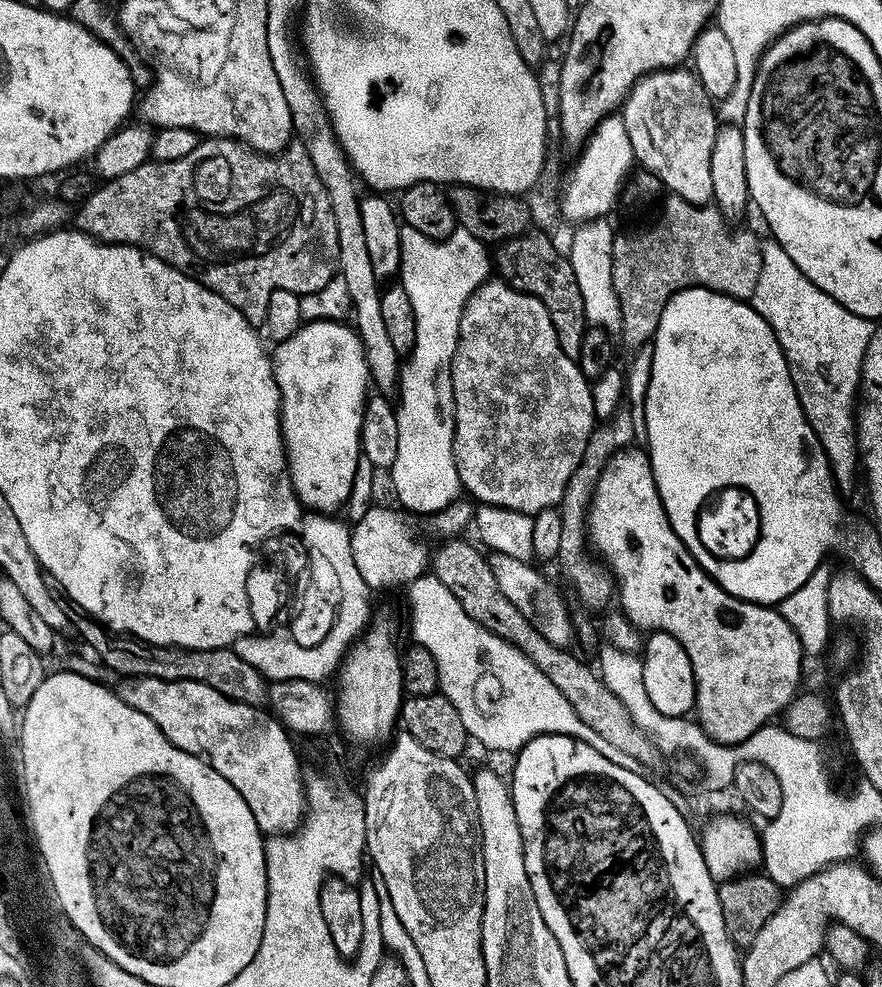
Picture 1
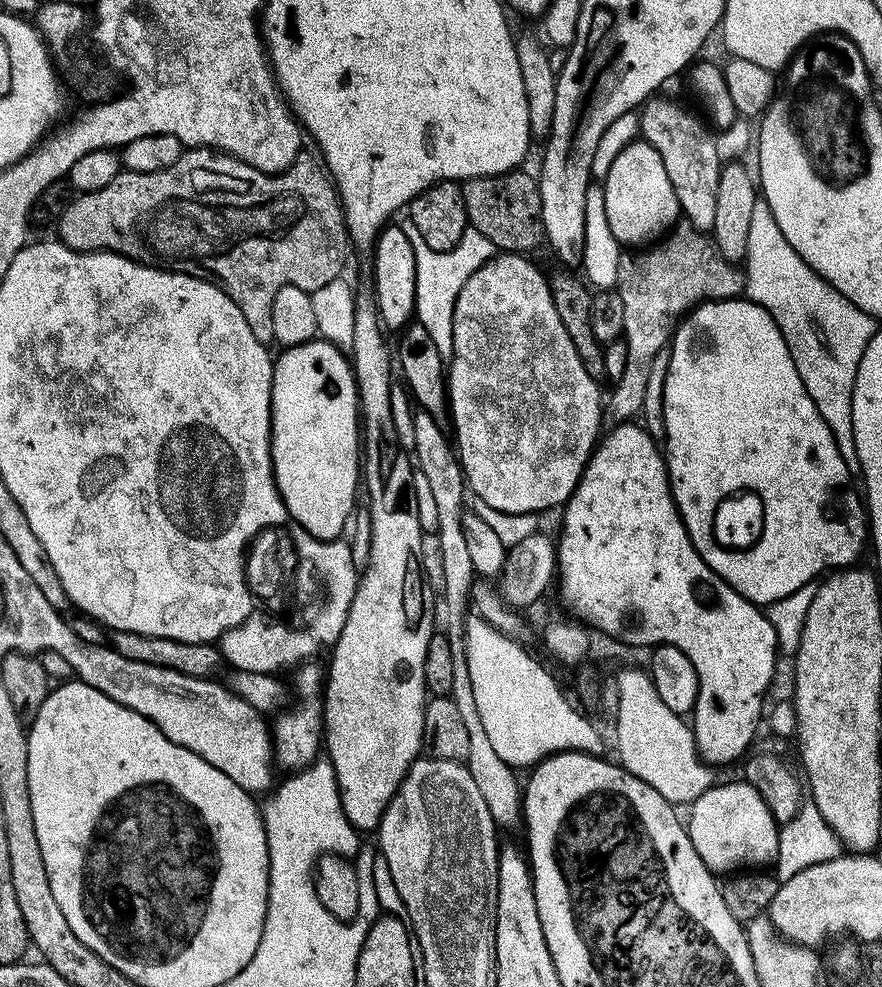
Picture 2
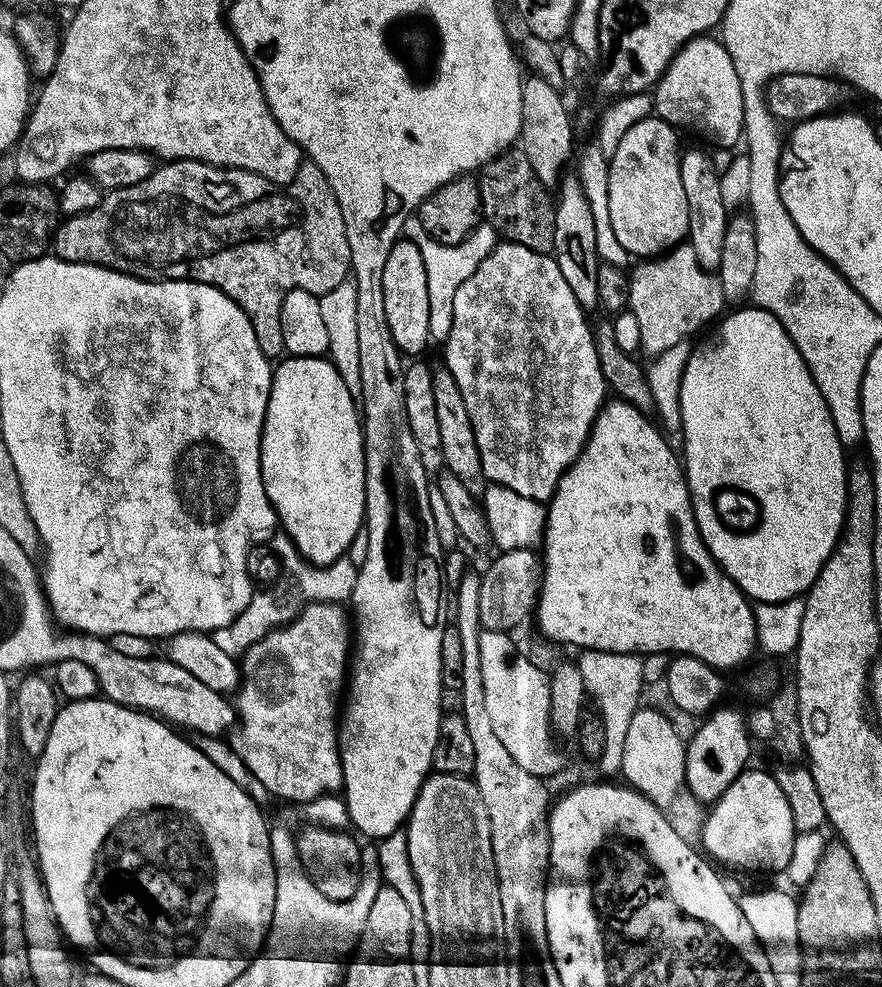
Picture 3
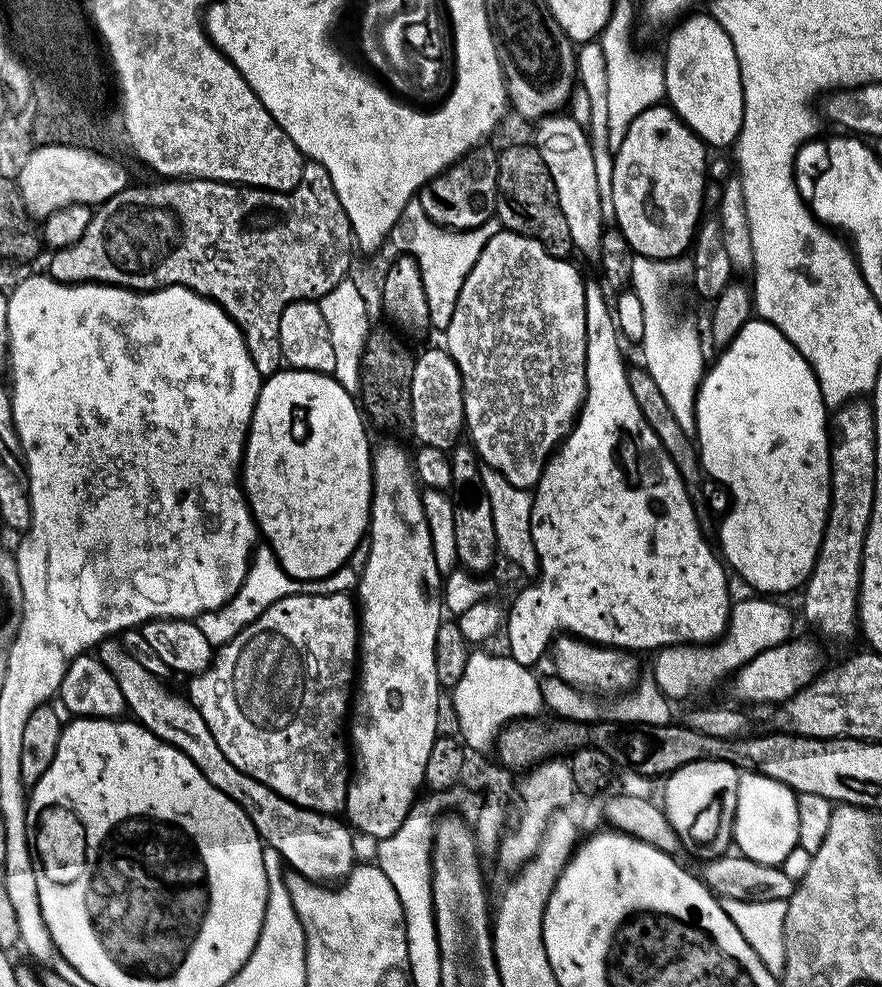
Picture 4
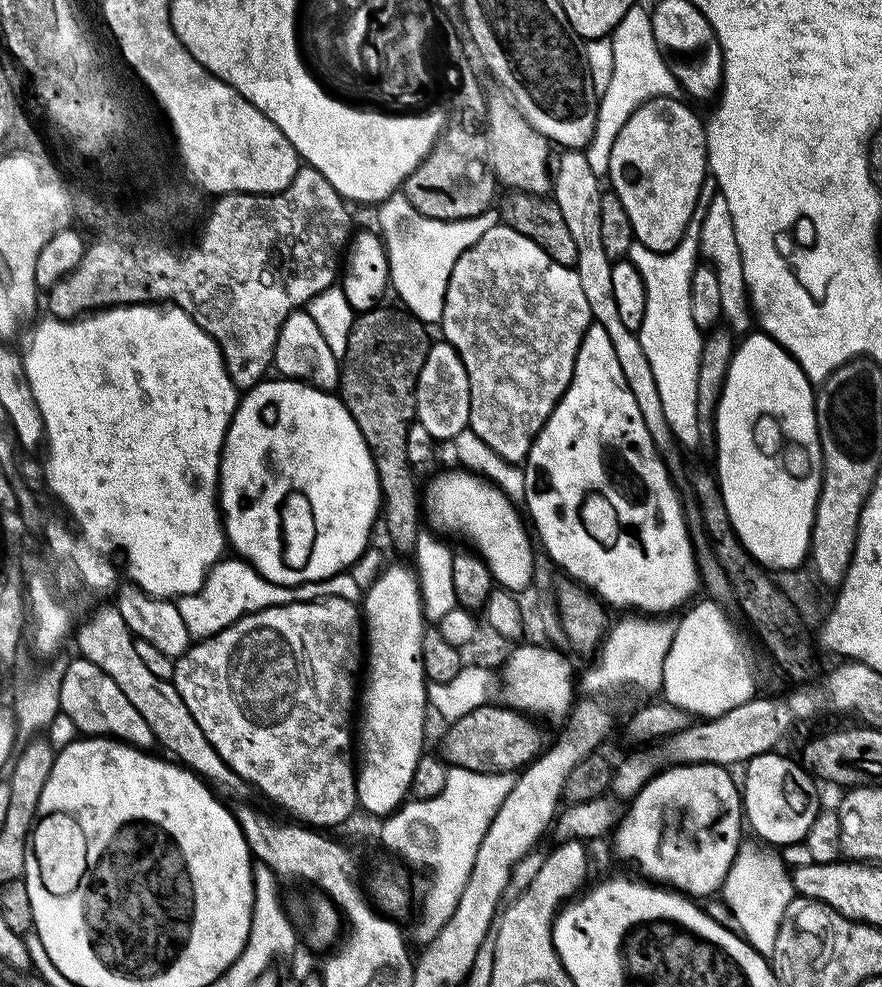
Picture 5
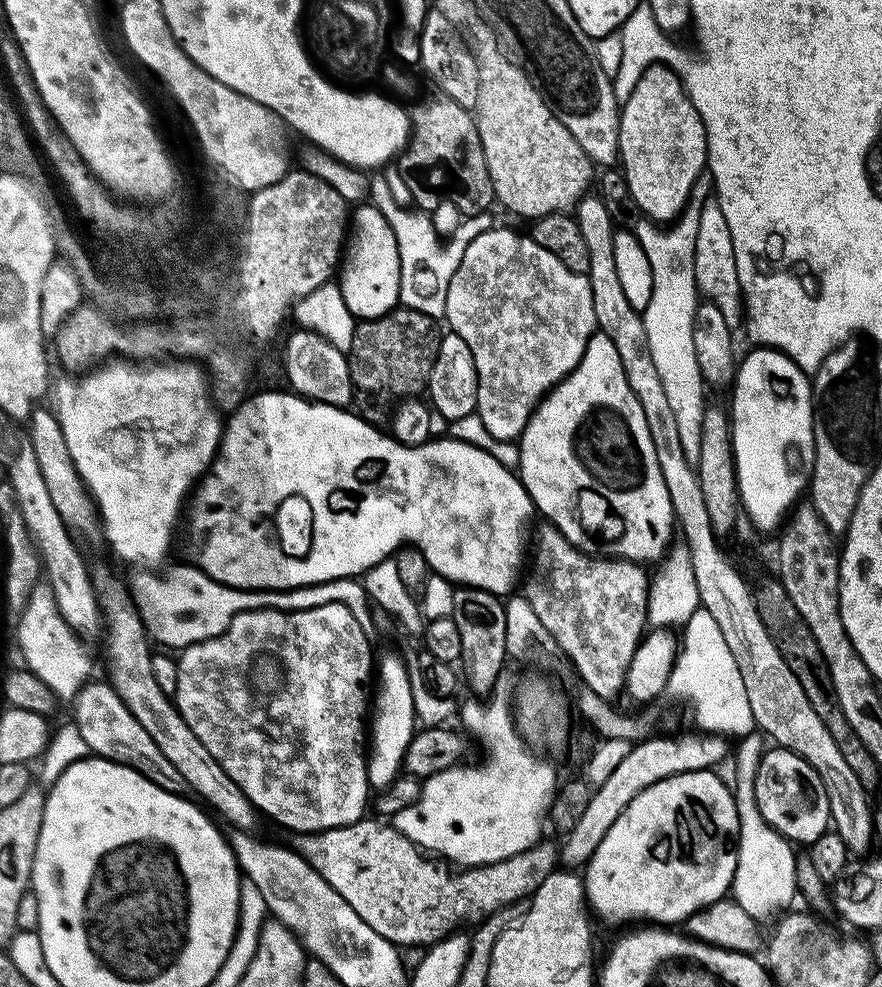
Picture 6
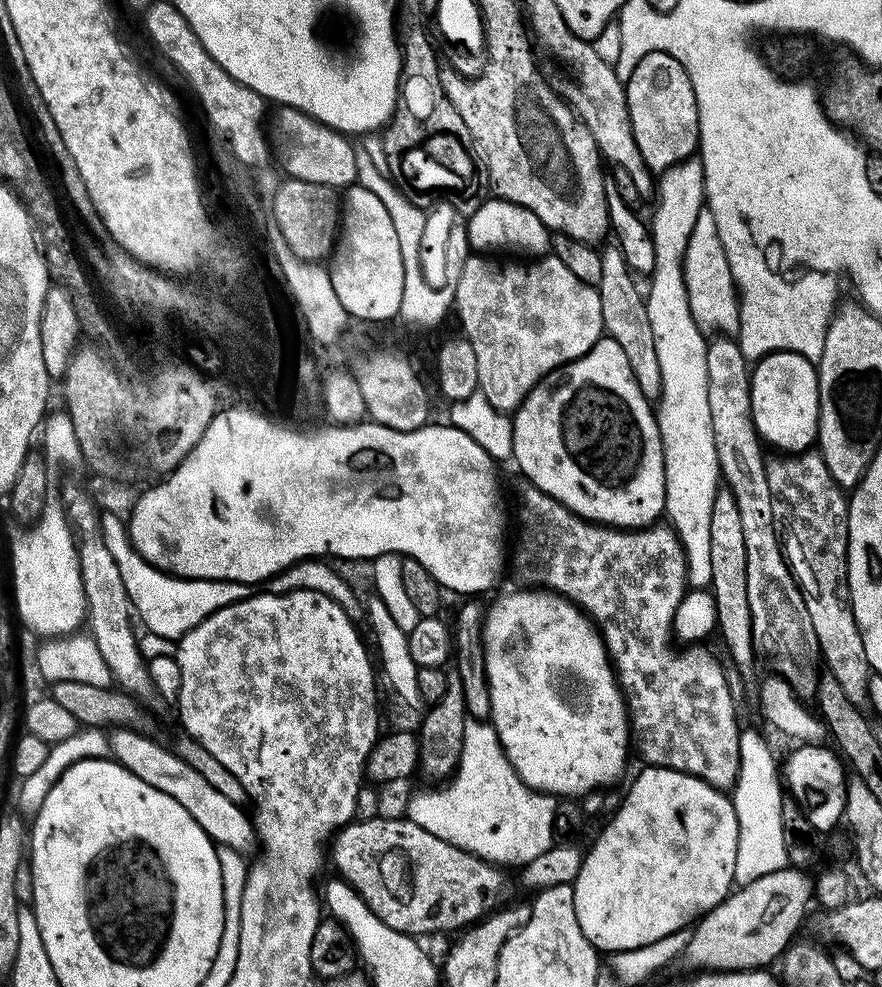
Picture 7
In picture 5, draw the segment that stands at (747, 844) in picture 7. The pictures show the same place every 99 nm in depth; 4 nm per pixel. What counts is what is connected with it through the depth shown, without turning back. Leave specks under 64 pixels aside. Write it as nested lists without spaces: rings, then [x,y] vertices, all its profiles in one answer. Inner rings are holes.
[[[742,850],[737,853],[736,861],[727,872],[727,878],[724,879],[723,896],[729,908],[734,912],[745,939],[760,956],[770,958],[774,952],[774,942],[777,941],[778,926],[784,920],[785,910],[796,898],[789,867],[786,868],[785,864],[774,854]]]

